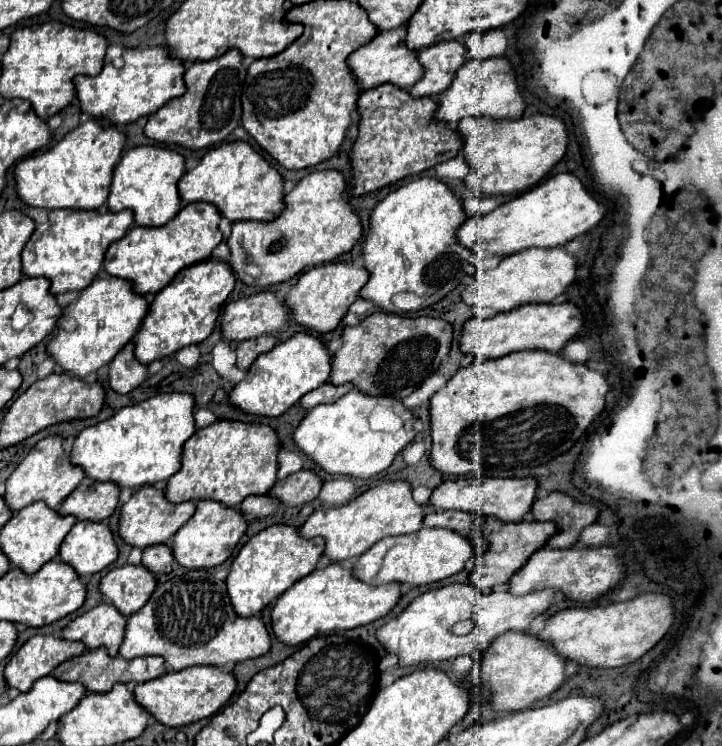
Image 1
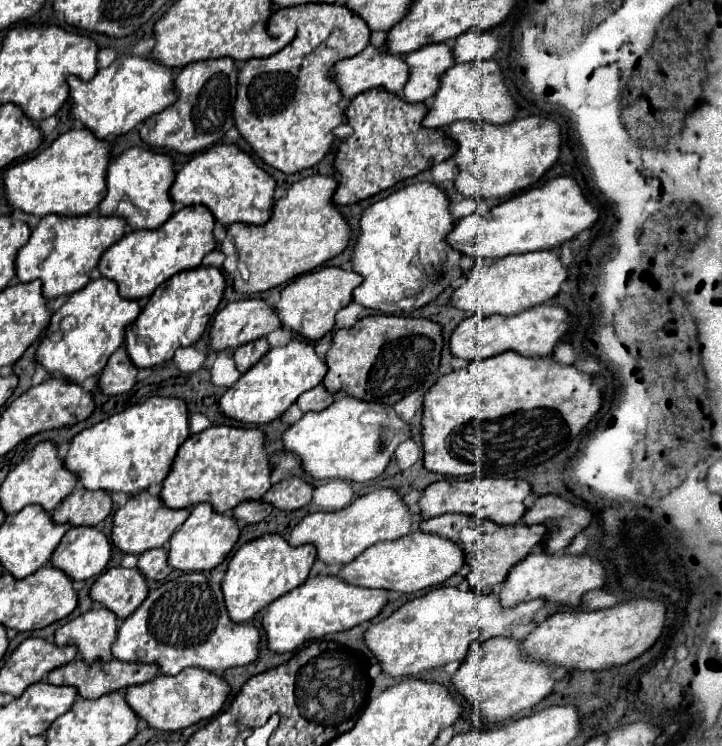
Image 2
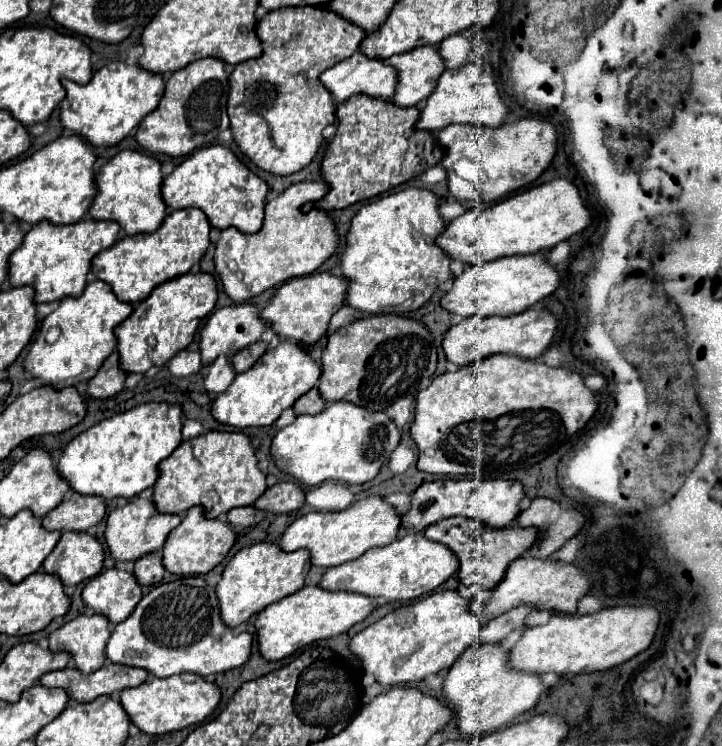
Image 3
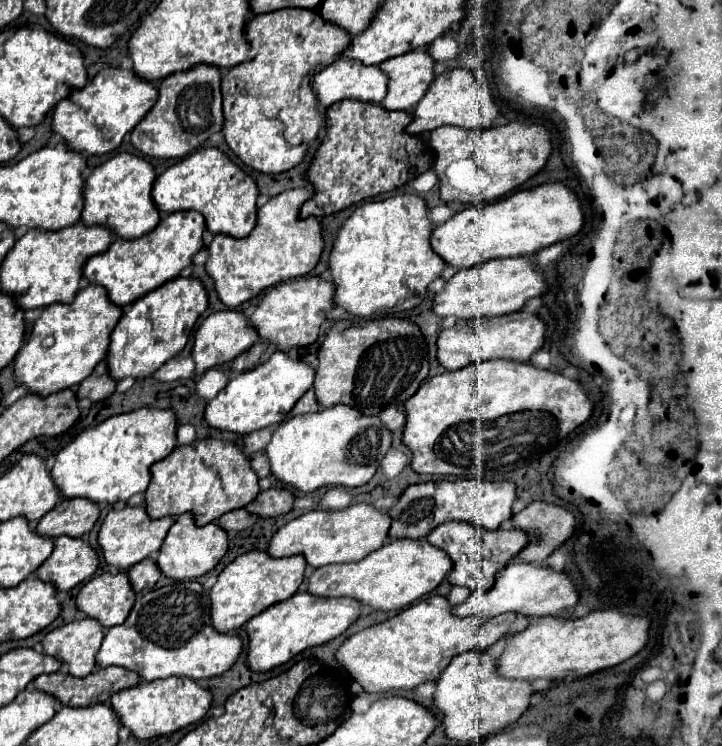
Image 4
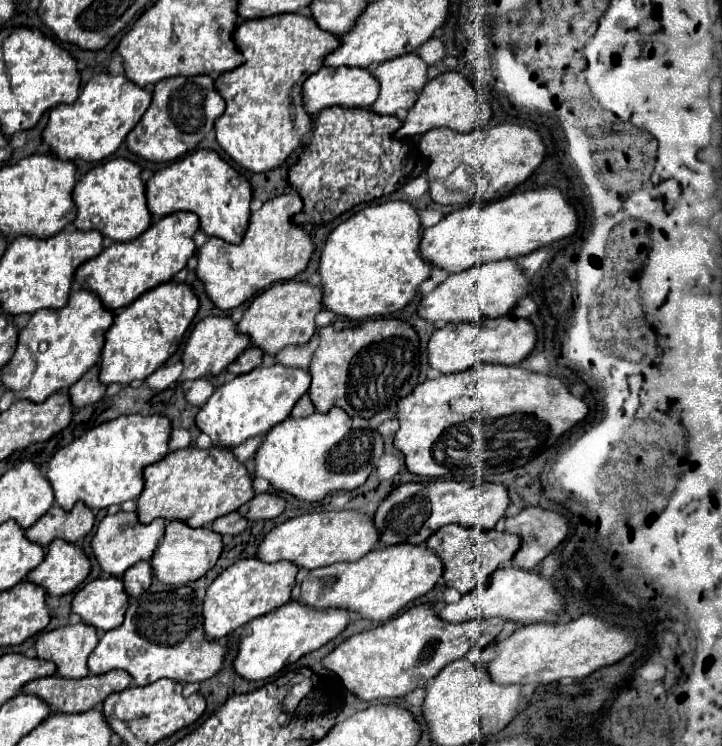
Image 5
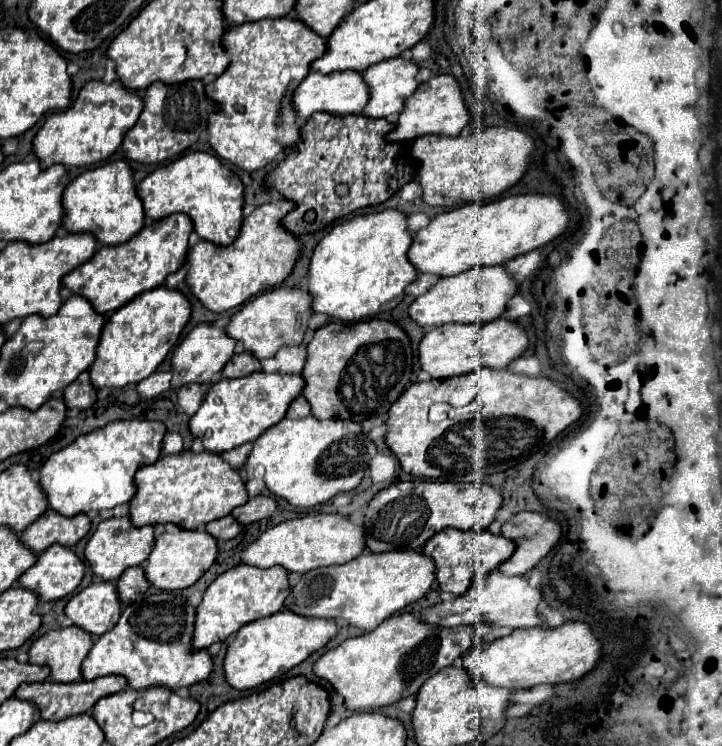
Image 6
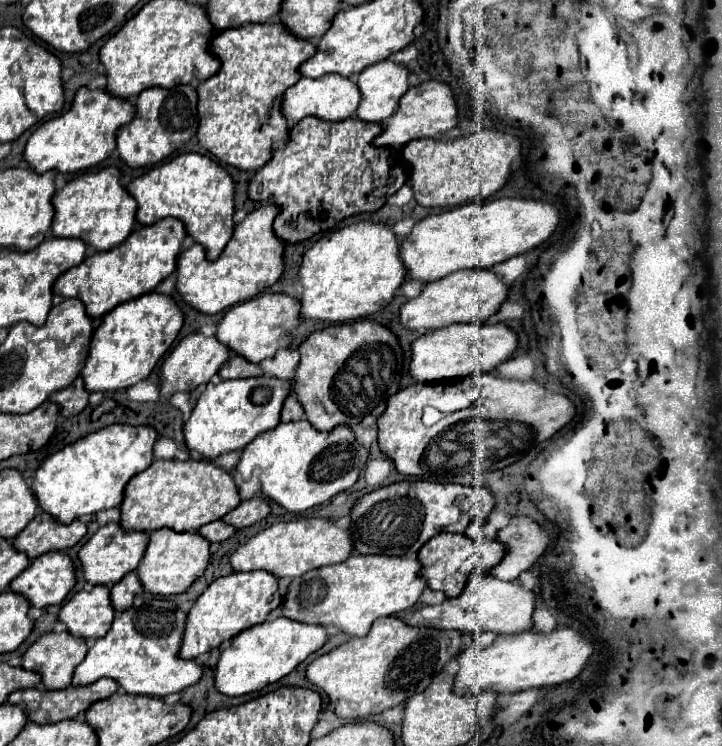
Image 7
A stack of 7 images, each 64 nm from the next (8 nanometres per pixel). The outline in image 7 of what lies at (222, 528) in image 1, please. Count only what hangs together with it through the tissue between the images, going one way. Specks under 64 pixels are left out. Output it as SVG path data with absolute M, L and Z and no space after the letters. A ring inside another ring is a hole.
M160 528L150 534L150 544L138 566L138 576L142 586L152 594L180 594L186 592L196 578L204 574L210 564L210 542L198 532L174 532L172 528Z

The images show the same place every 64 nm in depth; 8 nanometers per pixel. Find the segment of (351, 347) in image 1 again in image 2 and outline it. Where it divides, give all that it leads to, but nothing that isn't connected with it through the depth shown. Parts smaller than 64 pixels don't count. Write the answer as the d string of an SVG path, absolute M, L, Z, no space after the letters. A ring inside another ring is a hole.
M366 316L350 330L342 328L334 334L334 346L326 352L328 374L322 384L330 392L346 392L360 400L378 400L394 404L404 394L426 382L440 364L444 348L442 326L428 318L402 316Z

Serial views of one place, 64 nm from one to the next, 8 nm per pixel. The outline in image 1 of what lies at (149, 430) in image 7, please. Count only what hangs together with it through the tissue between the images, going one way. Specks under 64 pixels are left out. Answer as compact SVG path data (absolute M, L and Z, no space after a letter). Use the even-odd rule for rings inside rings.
M156 394L134 406L126 406L112 418L84 428L72 448L72 462L82 466L92 480L110 480L120 488L140 488L168 480L182 466L182 446L196 432L196 402L192 394Z

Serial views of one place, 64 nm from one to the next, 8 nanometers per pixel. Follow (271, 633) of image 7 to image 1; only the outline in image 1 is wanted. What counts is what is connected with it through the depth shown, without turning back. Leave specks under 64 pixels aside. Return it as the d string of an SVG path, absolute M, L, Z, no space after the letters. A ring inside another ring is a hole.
M332 562L322 570L314 570L300 578L292 588L282 594L272 608L272 630L284 644L302 644L318 634L332 634L352 630L374 620L384 618L396 608L402 598L402 584L372 586L356 580L352 568Z

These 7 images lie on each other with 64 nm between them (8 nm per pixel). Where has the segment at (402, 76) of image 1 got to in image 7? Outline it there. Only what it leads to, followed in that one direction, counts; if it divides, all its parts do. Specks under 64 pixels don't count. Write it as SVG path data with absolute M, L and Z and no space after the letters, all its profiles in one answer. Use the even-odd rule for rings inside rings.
M324 74L320 78L300 78L292 88L286 90L282 112L292 120L292 124L298 124L306 116L320 116L324 120L344 120L356 114L356 108L360 104L360 90L356 88L356 82L346 76L336 74Z

